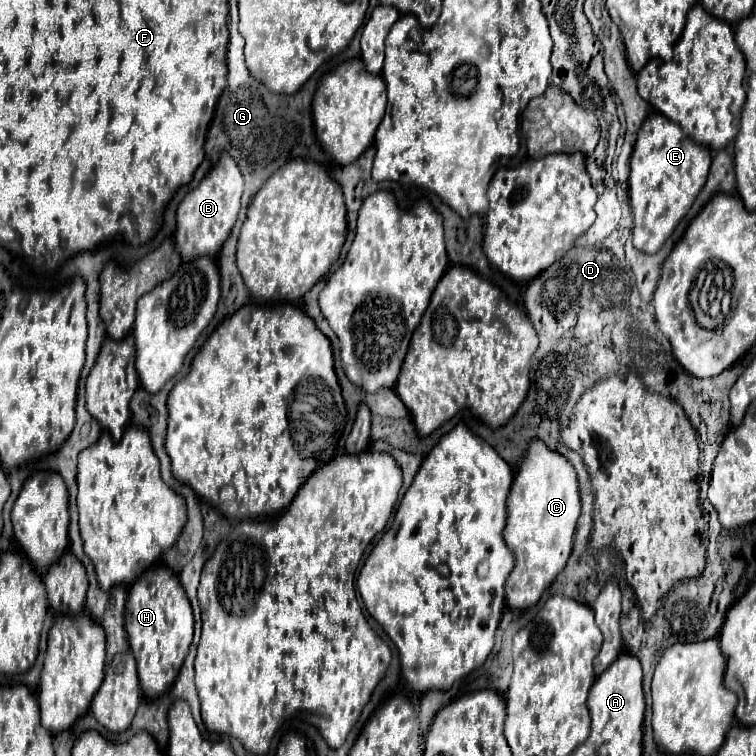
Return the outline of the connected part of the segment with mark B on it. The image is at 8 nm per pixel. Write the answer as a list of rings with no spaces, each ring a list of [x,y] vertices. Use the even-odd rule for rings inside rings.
[[[221,154],[219,162],[201,184],[191,190],[177,208],[177,230],[175,230],[175,246],[183,260],[191,260],[195,256],[217,256],[223,242],[229,238],[237,214],[239,202],[243,194],[243,174],[239,172],[235,160],[229,154]]]

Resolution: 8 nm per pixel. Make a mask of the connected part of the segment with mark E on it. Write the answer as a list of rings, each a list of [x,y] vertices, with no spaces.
[[[653,112],[645,118],[637,132],[635,150],[631,156],[629,174],[629,202],[633,210],[633,244],[645,254],[657,252],[673,234],[675,226],[693,206],[703,188],[711,168],[711,148],[689,140],[679,126],[665,120],[663,114]]]

